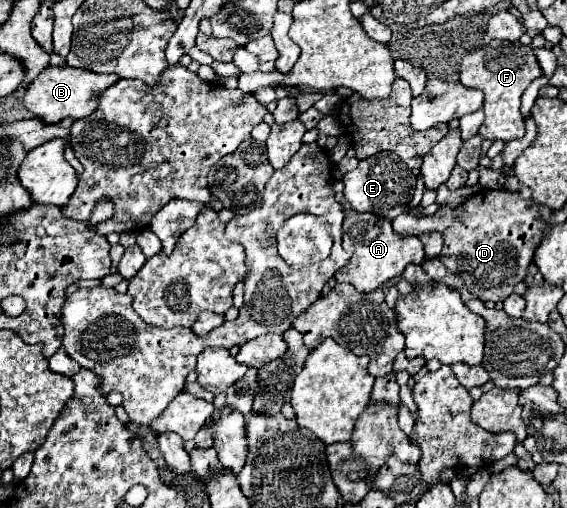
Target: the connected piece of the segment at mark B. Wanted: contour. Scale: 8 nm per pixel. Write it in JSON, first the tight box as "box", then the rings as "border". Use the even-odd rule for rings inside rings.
{"box":[24,67,120,123],"border":[[[48,67],[32,81],[32,85],[28,85],[24,105],[44,123],[58,123],[66,117],[84,119],[96,111],[98,97],[102,95],[100,91],[106,91],[118,81],[120,77],[116,75],[98,75],[92,71],[74,69],[74,67]]]}

